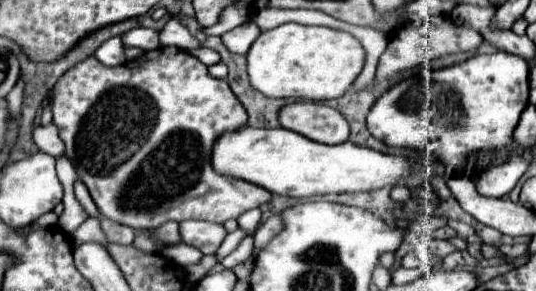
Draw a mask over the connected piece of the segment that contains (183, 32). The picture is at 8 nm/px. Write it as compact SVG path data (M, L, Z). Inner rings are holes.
M173 17L161 29L159 39L161 39L161 47L175 45L175 47L181 47L181 49L187 49L187 51L193 51L193 49L201 47L201 43L179 21L175 21Z

